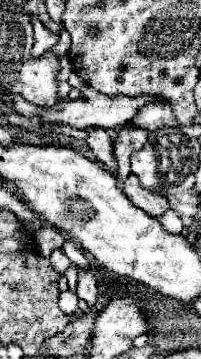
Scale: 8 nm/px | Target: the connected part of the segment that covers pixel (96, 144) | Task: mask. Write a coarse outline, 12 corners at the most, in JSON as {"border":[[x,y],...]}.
{"border":[[100,127],[86,129],[86,145],[116,173],[112,137]]}

